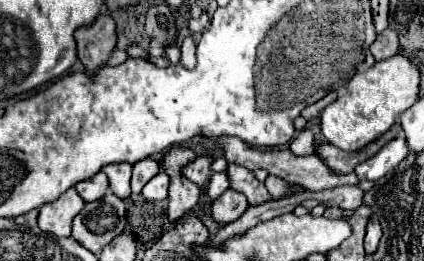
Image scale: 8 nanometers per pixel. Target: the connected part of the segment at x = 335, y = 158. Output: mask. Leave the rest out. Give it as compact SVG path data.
M394 124L392 130L388 130L386 134L382 134L376 142L370 142L364 150L358 150L356 154L348 154L348 152L340 150L340 148L336 148L336 146L332 146L332 144L322 144L322 146L316 150L316 154L318 154L318 156L328 164L328 168L332 168L334 172L338 172L338 174L348 174L348 172L352 172L352 170L356 168L356 164L360 164L360 162L364 162L366 158L374 156L386 142L390 142L392 138L396 138L396 136L400 136L400 134L402 134L400 124Z

